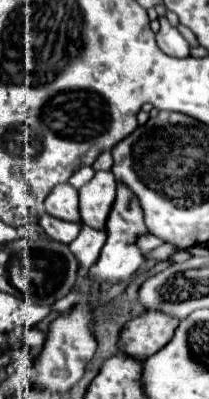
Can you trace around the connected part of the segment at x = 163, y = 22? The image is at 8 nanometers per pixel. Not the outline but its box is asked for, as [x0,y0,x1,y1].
[156,16,190,58]

